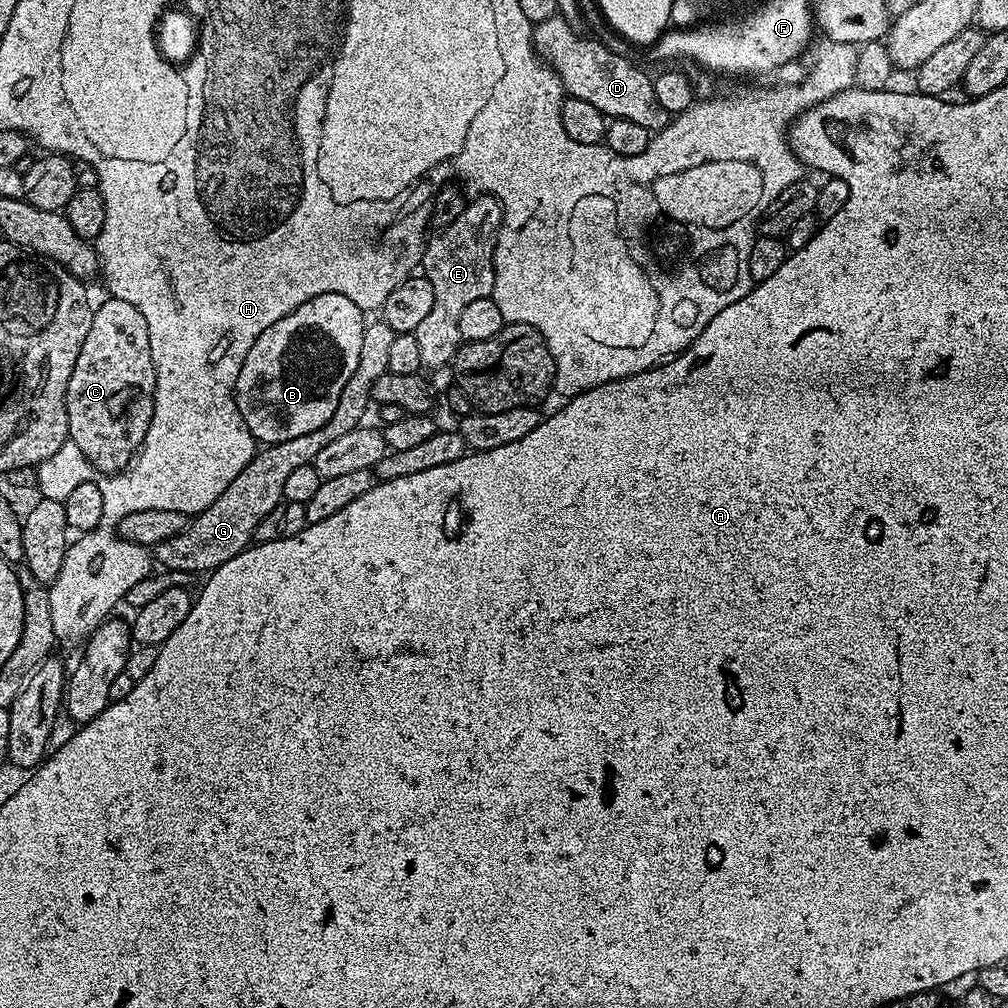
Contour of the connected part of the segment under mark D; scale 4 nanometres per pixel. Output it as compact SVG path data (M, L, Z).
M557 14L546 18L532 29L532 45L536 48L536 53L545 64L550 65L556 71L565 93L574 98L582 98L582 102L590 102L590 106L598 106L598 110L605 118L638 122L638 126L646 126L653 134L665 128L670 122L670 114L666 106L662 106L662 102L658 102L654 94L653 77L647 76L638 65L631 64L628 56L619 56L596 39L584 34L579 36L572 28L575 27L563 16Z

